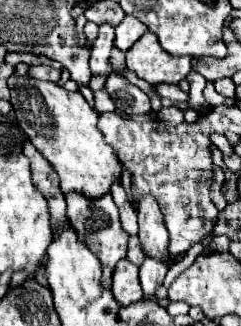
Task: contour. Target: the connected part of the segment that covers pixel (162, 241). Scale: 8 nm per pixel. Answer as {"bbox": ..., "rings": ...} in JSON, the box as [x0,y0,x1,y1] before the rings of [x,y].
{"bbox":[138,195,170,261],"rings":[[[142,195],[142,199],[138,201],[138,225],[140,225],[138,237],[140,237],[144,253],[170,261],[166,253],[168,231],[162,219],[162,211],[156,199],[150,195]]]}

